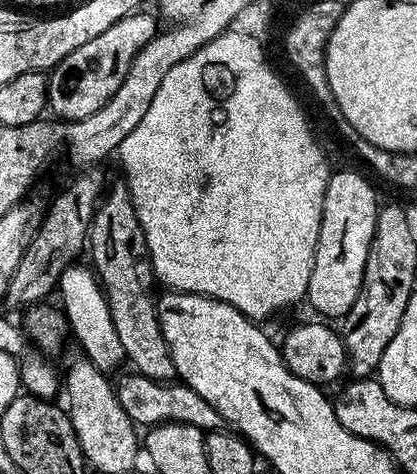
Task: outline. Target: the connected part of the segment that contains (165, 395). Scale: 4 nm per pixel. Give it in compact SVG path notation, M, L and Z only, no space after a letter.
M134 370L128 371L128 373L128 376L120 375L118 377L120 380L116 379L114 386L117 402L121 402L121 410L125 410L125 414L129 414L132 424L136 426L188 424L197 426L205 434L220 431L224 427L225 421L220 412L209 402L205 402L205 398L201 398L201 394L197 394L197 390L193 390L187 384L182 382L162 384L156 380L145 378Z

